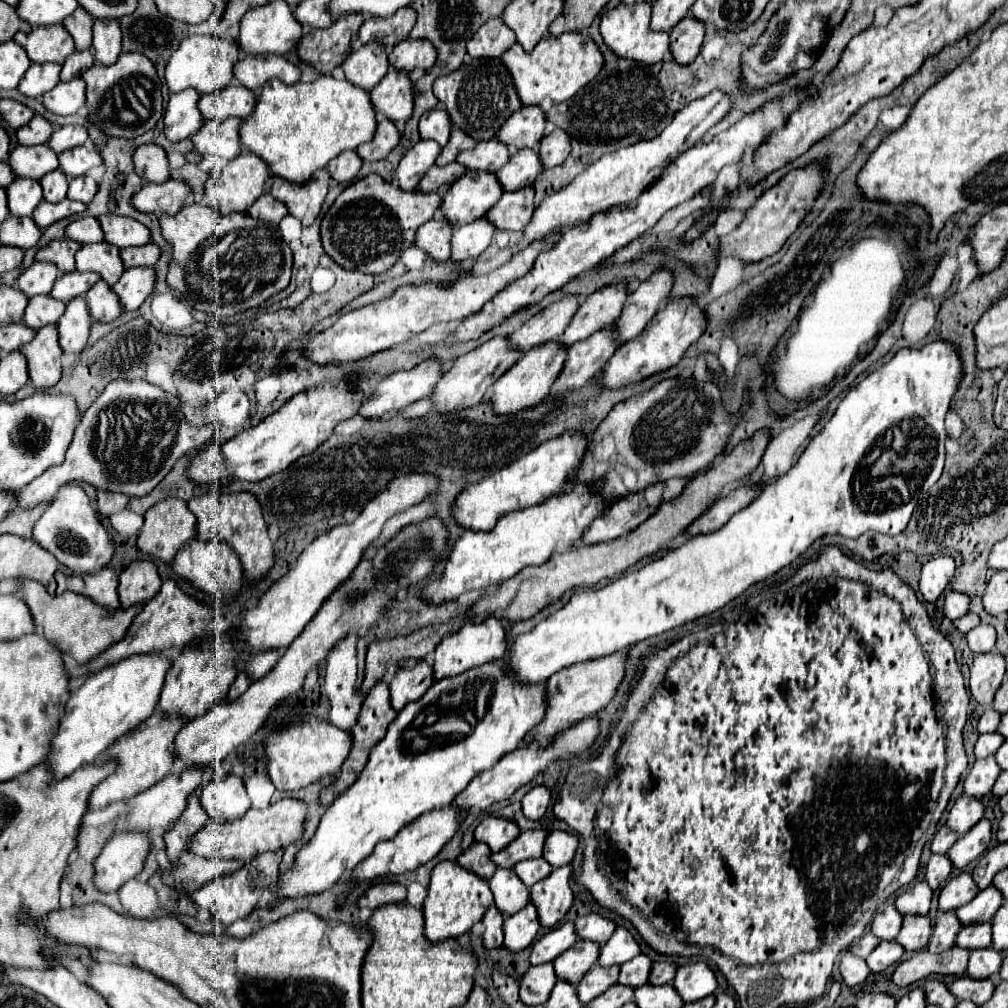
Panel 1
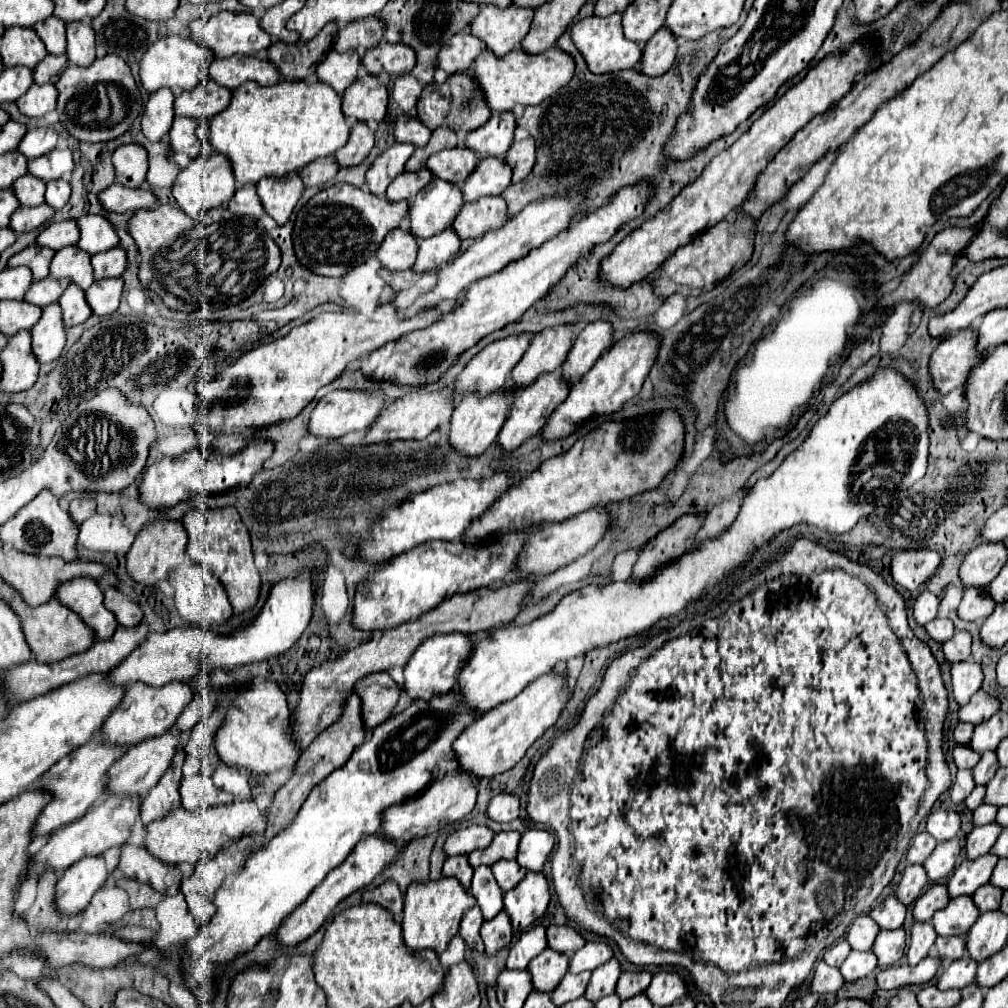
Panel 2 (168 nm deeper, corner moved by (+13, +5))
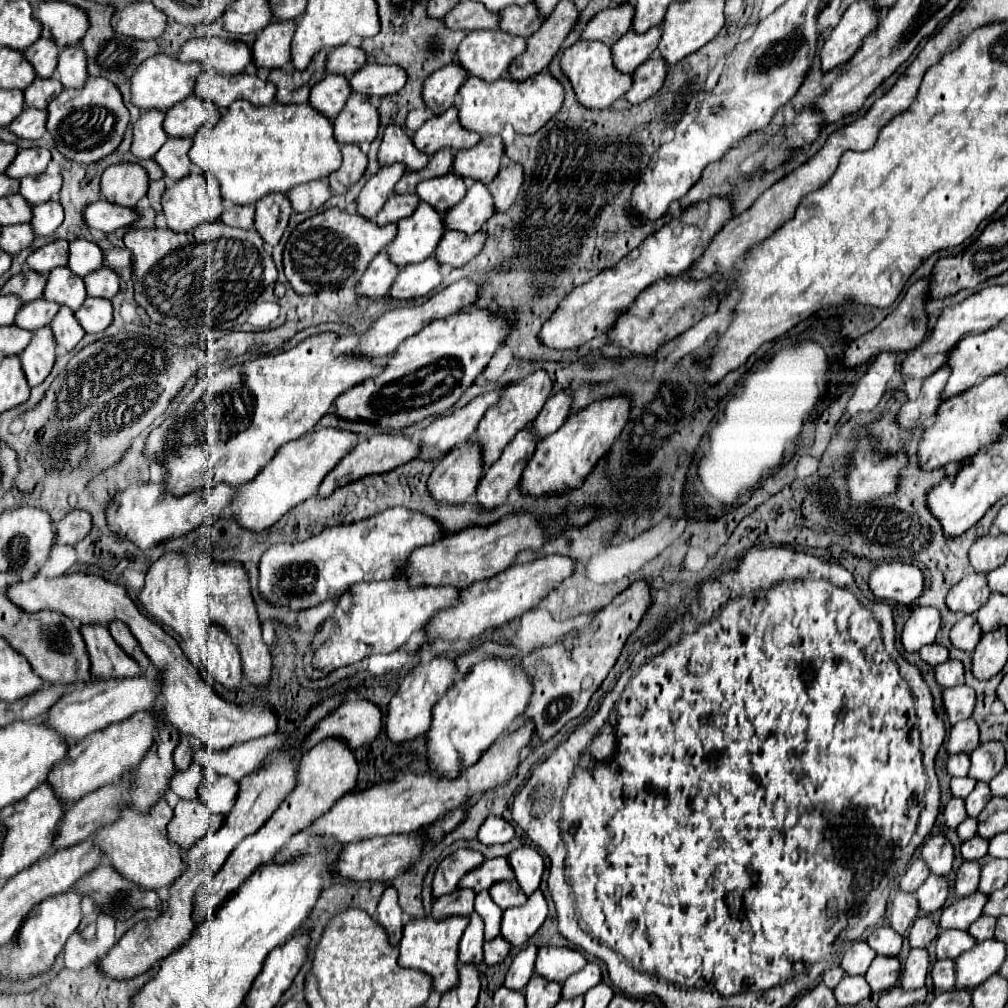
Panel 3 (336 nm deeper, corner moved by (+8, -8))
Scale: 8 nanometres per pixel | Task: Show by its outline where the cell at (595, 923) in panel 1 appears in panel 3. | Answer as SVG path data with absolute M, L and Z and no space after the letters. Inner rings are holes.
M542 946L536 958L536 974L546 980L564 982L570 974L582 970L586 966L586 958L572 948L566 946Z

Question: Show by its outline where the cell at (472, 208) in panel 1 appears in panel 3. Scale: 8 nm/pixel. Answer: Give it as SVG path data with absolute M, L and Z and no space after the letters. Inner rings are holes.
M422 202L410 218L398 222L398 236L386 248L388 256L400 268L430 258L446 234L444 214Z

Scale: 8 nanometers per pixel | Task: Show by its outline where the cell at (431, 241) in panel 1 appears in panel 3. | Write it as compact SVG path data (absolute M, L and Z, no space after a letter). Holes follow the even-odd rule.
M380 252L368 266L366 274L360 278L360 282L356 284L356 290L362 296L370 296L370 298L380 298L384 294L390 292L392 282L396 280L400 268L390 260L390 256L386 252Z

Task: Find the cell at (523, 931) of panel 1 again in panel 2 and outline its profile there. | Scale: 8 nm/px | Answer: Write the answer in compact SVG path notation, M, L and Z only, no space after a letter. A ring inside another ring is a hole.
M501 911L495 919L485 921L481 925L481 937L485 943L485 953L495 955L501 947L507 947L513 939L513 927L509 921L509 915Z

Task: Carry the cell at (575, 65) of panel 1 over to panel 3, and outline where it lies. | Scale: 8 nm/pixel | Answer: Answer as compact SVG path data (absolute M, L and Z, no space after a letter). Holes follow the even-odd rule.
M548 70L534 74L524 82L512 78L500 78L494 82L484 82L478 76L468 76L458 92L458 116L466 130L478 134L502 134L506 124L512 124L518 134L534 134L542 128L564 102L564 86Z

